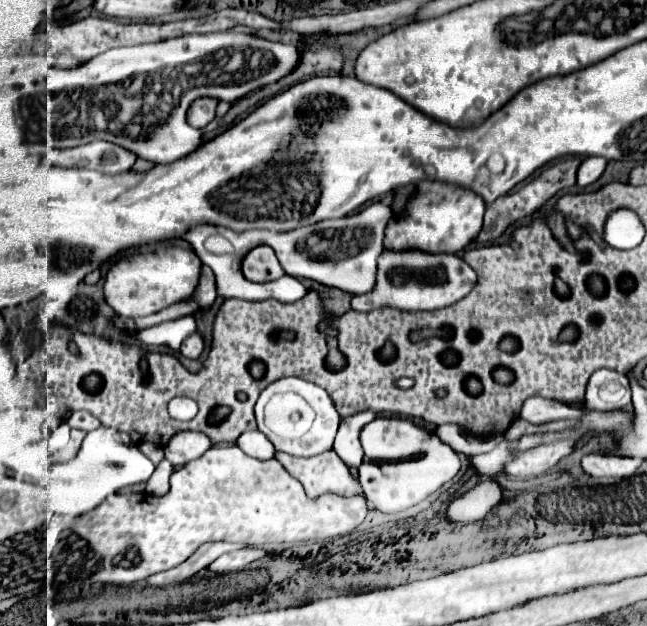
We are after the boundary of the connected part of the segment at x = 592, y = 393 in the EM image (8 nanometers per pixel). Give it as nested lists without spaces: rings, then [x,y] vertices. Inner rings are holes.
[[[606,368],[595,371],[587,384],[585,404],[603,412],[629,406],[631,388],[627,376]]]

